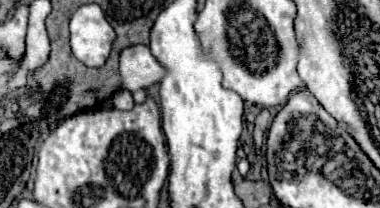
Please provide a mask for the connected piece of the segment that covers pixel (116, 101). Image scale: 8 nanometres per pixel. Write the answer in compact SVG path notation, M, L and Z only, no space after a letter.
M120 90L116 92L112 98L110 98L110 104L112 108L116 110L130 110L134 106L134 100L132 100L132 94L126 92L126 90Z

